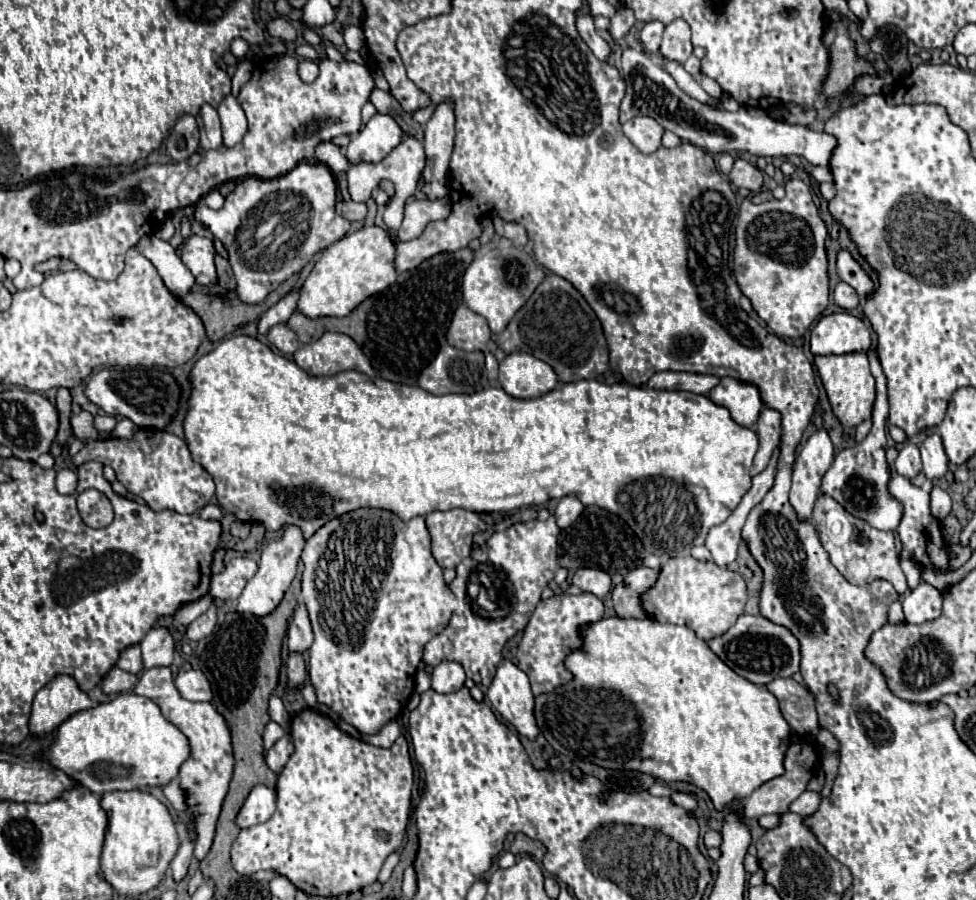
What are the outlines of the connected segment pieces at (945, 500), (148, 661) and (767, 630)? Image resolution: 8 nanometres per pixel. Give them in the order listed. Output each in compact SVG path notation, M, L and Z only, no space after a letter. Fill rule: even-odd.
M934 485L932 493L930 493L930 511L942 521L944 519L942 513L950 513L950 509L952 509L950 495L944 489L940 489L938 485Z
M152 627L148 635L140 643L144 667L160 667L170 665L174 657L174 637L168 627Z
M740 615L724 635L710 639L708 647L732 671L756 685L766 685L776 677L792 677L796 671L800 671L800 641L790 629L772 623L762 615Z

